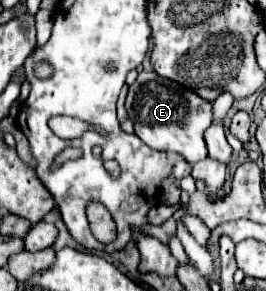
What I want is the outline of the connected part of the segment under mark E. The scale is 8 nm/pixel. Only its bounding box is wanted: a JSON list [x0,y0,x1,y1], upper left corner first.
[127,71,213,165]

